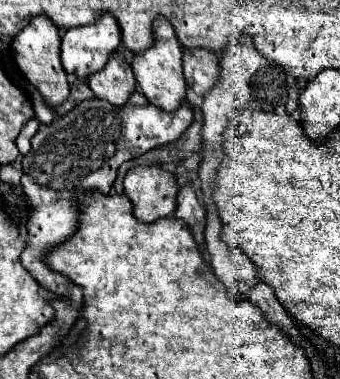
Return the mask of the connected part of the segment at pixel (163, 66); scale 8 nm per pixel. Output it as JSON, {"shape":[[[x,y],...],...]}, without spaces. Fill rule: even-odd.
{"shape":[[[159,17],[155,21],[153,29],[155,29],[155,45],[151,49],[143,51],[141,55],[133,55],[131,67],[133,67],[133,73],[139,83],[141,93],[153,105],[157,105],[165,111],[175,111],[185,101],[185,91],[187,91],[187,83],[183,77],[183,49],[181,49],[177,35],[175,35],[173,25],[167,19]]]}

